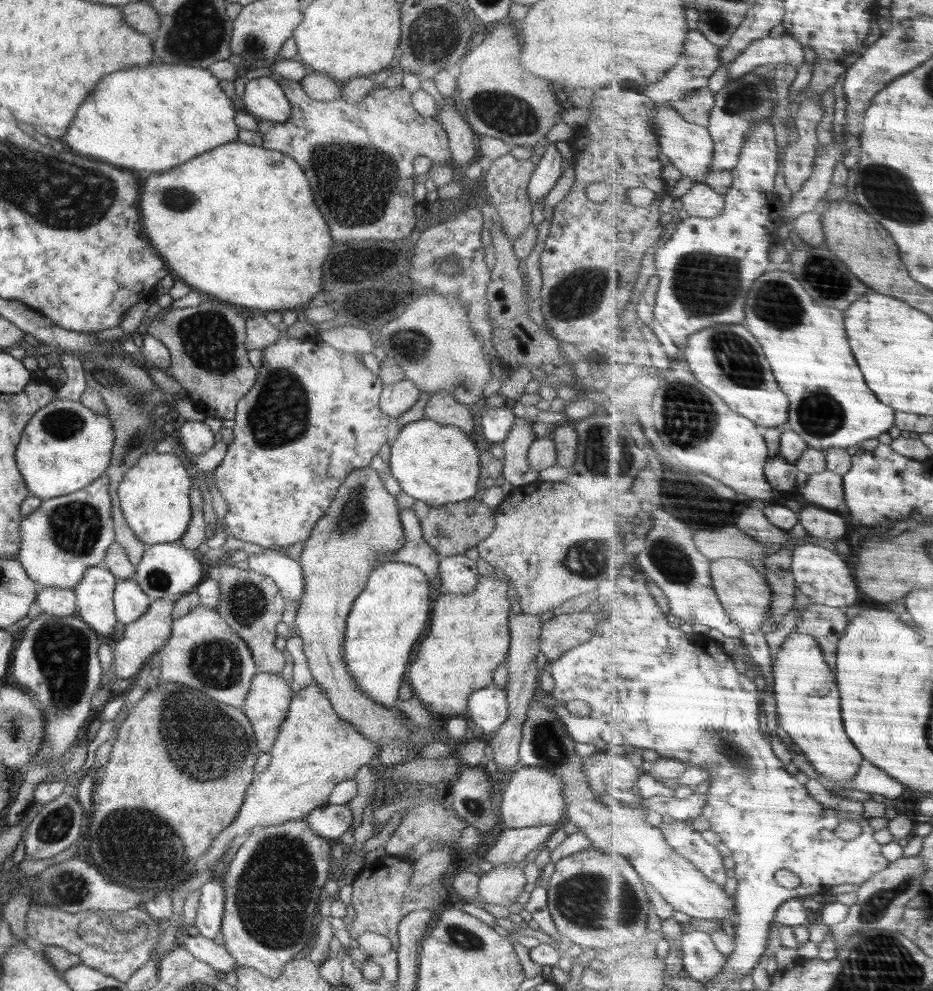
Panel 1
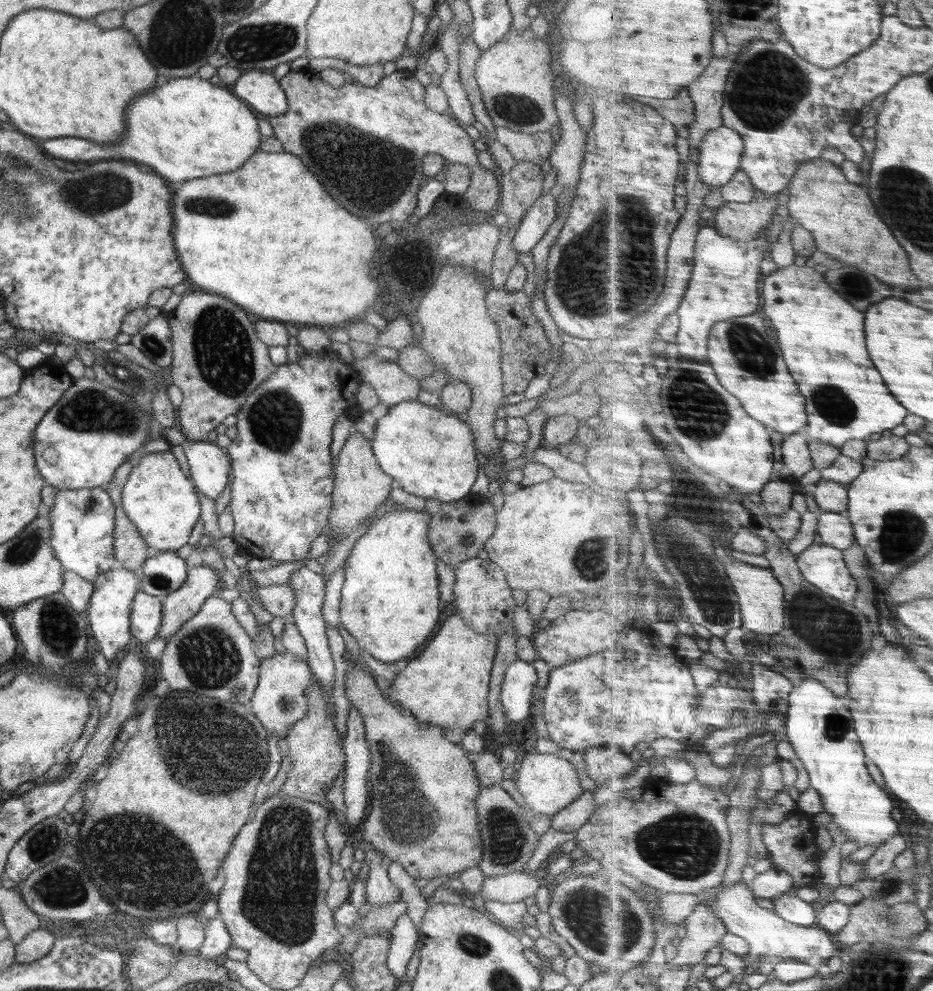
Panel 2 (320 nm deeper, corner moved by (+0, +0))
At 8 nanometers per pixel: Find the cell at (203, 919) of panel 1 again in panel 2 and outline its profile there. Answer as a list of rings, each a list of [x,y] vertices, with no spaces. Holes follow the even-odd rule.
[[[219,917],[202,919],[204,921],[205,940],[197,954],[202,956],[202,959],[220,961],[231,946],[230,933]]]

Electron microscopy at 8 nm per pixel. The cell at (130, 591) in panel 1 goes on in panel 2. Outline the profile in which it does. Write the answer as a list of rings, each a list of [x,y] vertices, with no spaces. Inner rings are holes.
[[[139,590],[132,601],[130,613],[131,633],[136,640],[140,642],[140,650],[142,646],[149,643],[157,637],[162,624],[163,604],[162,601],[154,595],[146,594],[146,591]]]

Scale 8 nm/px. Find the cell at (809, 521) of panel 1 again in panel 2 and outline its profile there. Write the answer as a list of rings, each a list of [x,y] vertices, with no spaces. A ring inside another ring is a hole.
[[[825,511],[821,515],[819,534],[826,545],[848,550],[857,541],[854,523],[851,517],[839,512]]]

